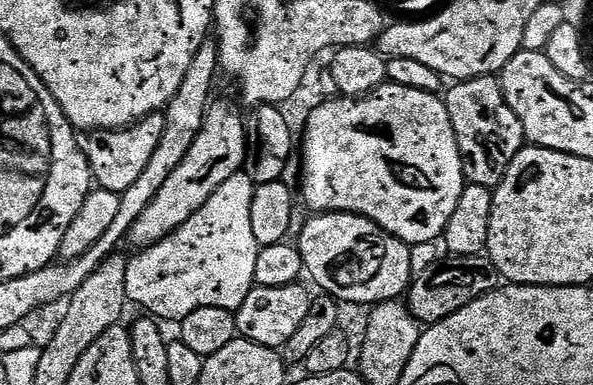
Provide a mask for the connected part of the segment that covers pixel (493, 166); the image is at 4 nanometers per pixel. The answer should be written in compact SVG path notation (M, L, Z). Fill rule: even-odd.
M495 74L474 76L451 84L443 96L450 113L450 125L458 141L458 149L464 166L464 177L468 183L493 189L506 177L506 169L517 153L526 145L522 121L510 109L502 93L502 85Z

